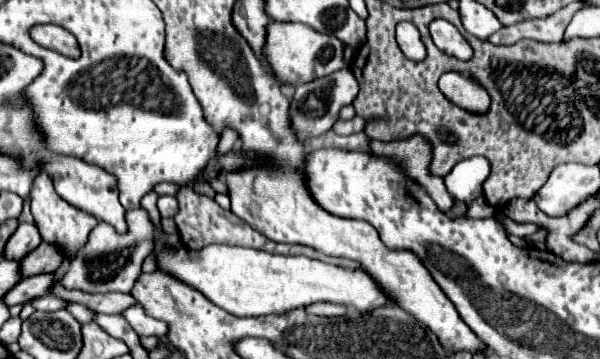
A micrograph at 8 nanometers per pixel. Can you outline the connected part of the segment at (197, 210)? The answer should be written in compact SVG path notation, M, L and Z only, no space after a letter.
M183 187L179 193L177 193L177 201L179 201L179 213L175 215L175 223L177 223L177 229L179 229L179 237L181 237L181 243L187 247L187 249L201 249L201 247L207 247L211 243L223 243L223 245L241 245L241 247L253 247L253 249L261 249L261 251L267 251L267 253L279 253L279 255L307 255L311 259L325 259L325 263L335 263L335 265L341 265L341 267L361 267L361 263L355 263L355 261L349 261L349 259L341 259L341 257L327 257L323 255L321 251L315 251L311 247L305 247L305 245L285 245L285 243L275 243L267 237L263 237L261 233L257 233L253 227L249 227L247 223L243 223L237 215L233 215L231 211L225 211L221 209L215 199L207 197L207 195L199 195L195 193L191 187Z

